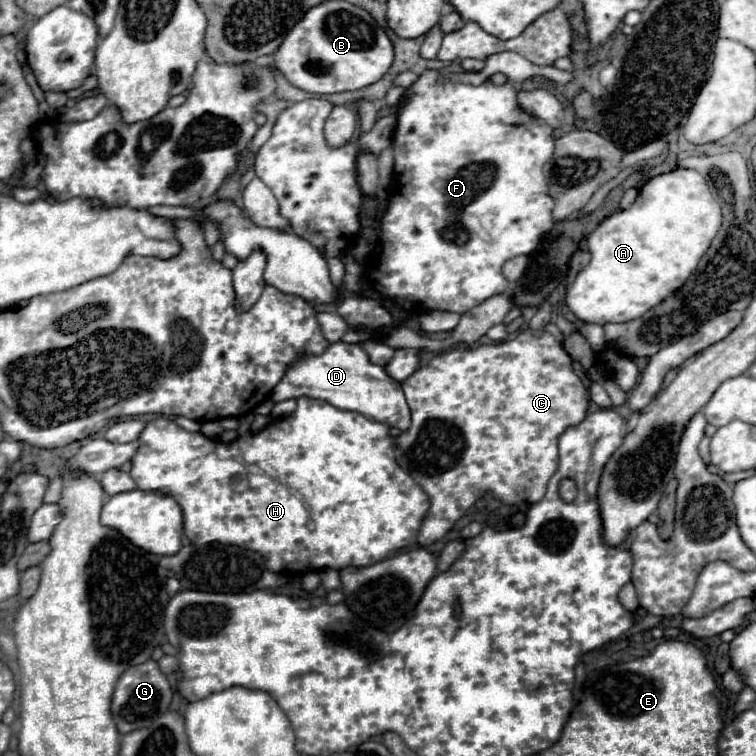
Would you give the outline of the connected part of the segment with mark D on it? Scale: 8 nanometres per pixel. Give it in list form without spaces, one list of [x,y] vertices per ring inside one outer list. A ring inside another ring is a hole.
[[[335,342],[329,344],[329,348],[321,356],[305,356],[297,360],[277,384],[271,398],[273,402],[283,402],[301,396],[325,400],[341,410],[355,410],[371,420],[399,428],[401,432],[411,426],[411,410],[405,400],[401,382],[397,384],[397,380],[387,374],[385,366],[373,364],[361,344]]]

